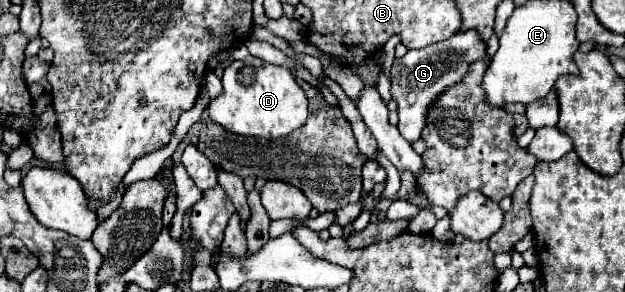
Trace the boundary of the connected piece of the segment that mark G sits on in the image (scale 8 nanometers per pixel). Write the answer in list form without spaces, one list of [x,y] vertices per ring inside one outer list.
[[[460,31],[452,39],[444,43],[436,43],[432,47],[420,51],[408,51],[400,61],[394,61],[392,67],[392,99],[398,101],[398,131],[406,141],[420,139],[422,129],[426,127],[426,115],[432,103],[452,85],[460,83],[466,75],[470,63],[484,59],[486,43],[476,31]]]

